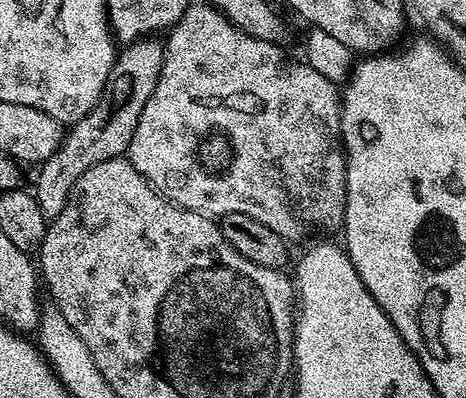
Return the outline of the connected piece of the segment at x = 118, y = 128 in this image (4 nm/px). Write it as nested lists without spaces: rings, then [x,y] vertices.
[[[154,36],[139,38],[117,51],[100,100],[88,116],[65,131],[60,148],[56,148],[56,152],[37,167],[38,179],[32,185],[32,193],[48,220],[56,219],[60,212],[64,212],[75,184],[84,172],[88,172],[88,168],[96,168],[96,164],[104,164],[104,160],[123,157],[129,151],[132,132],[136,132],[136,124],[140,124],[140,112],[144,112],[144,104],[148,104],[148,100],[152,100],[152,92],[156,92],[166,59],[163,43],[158,41]]]

